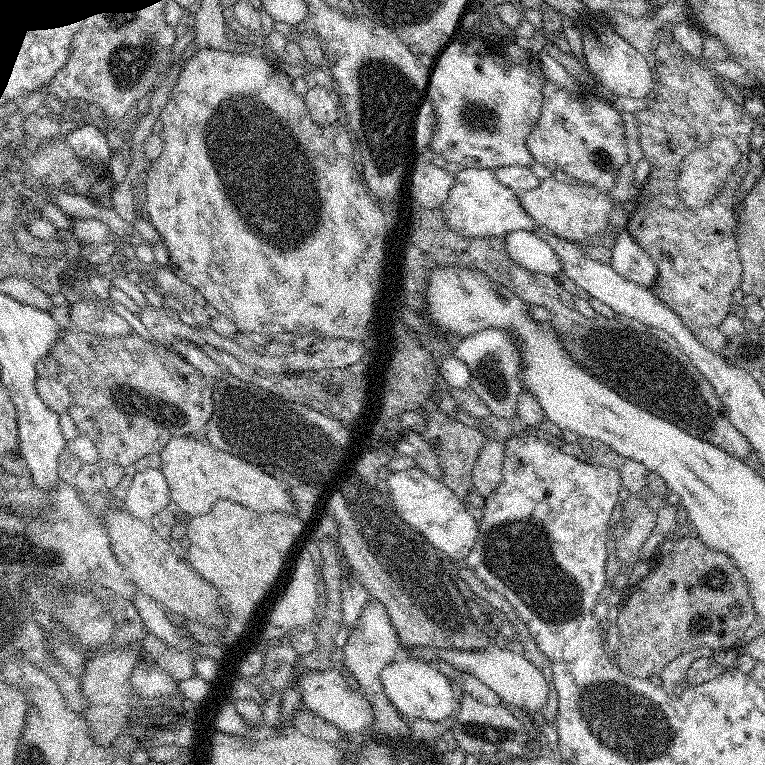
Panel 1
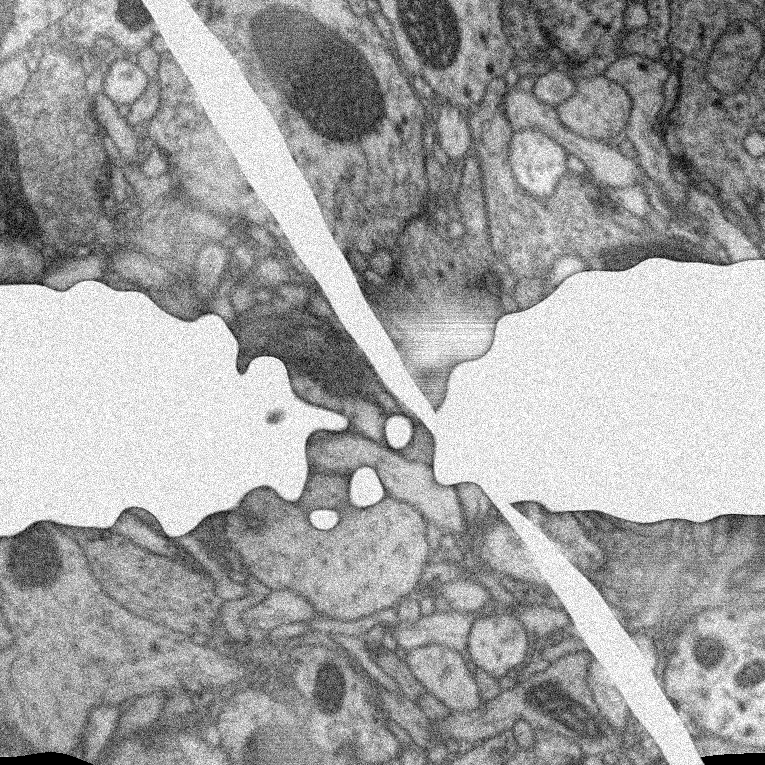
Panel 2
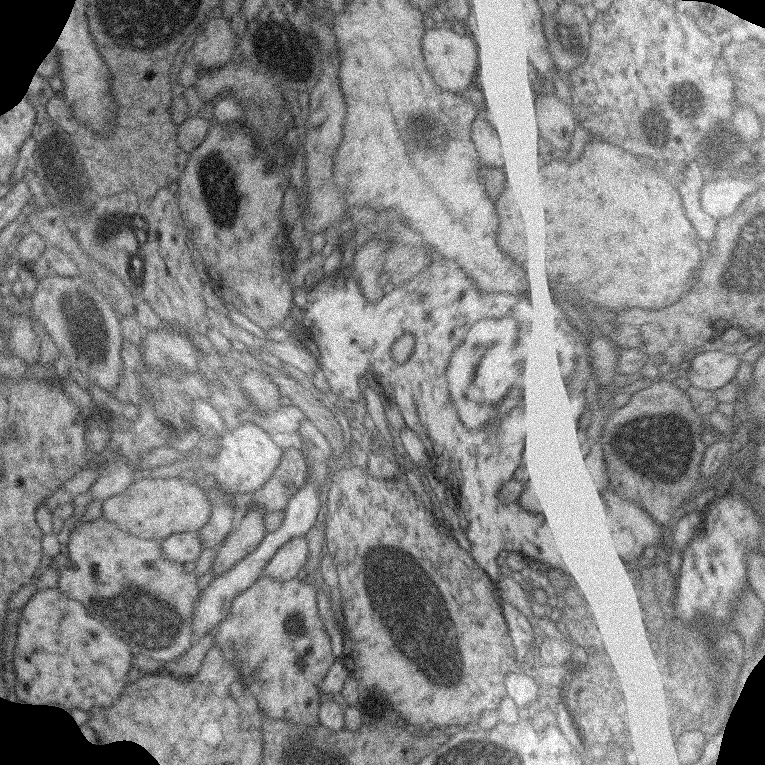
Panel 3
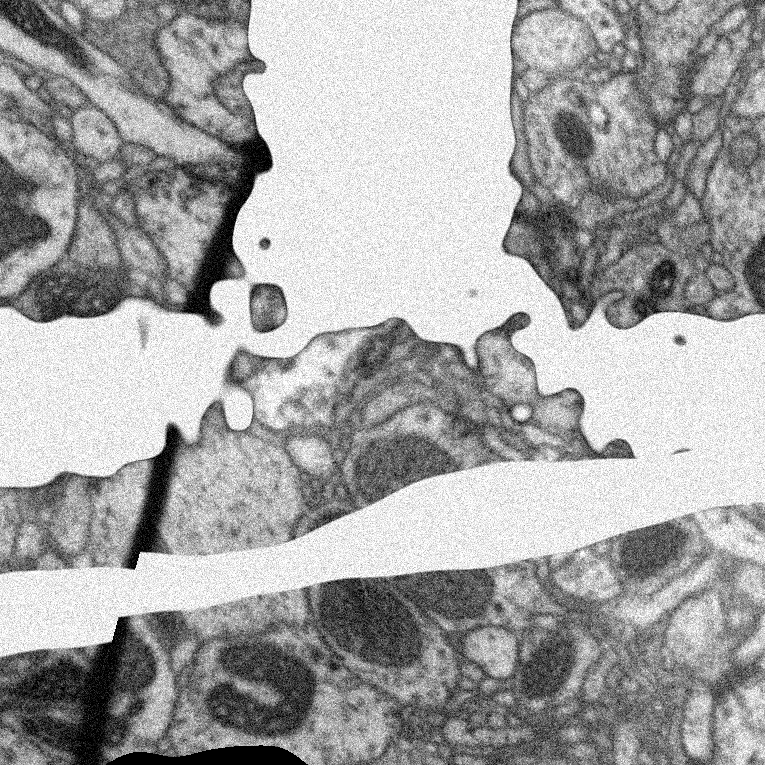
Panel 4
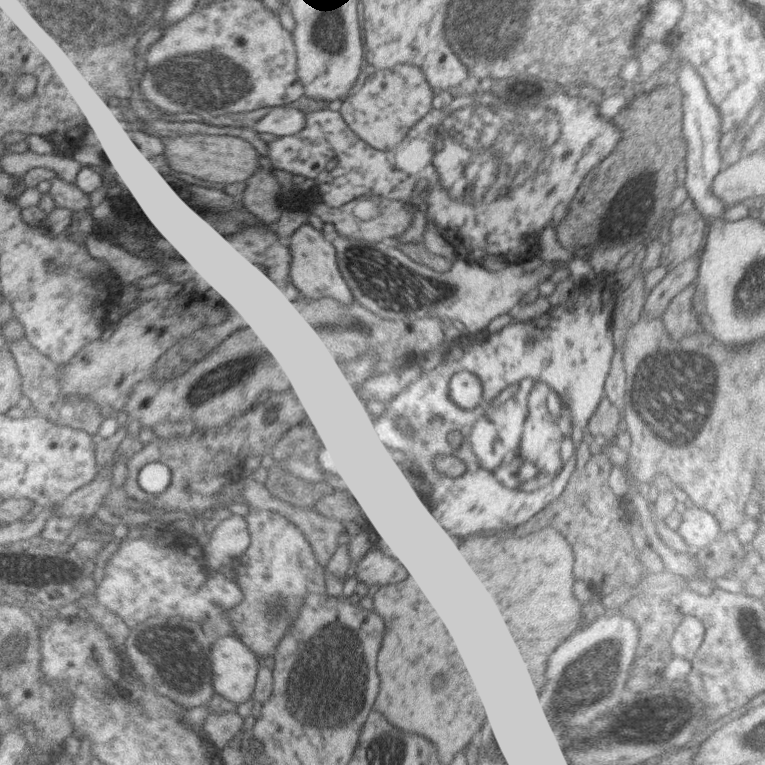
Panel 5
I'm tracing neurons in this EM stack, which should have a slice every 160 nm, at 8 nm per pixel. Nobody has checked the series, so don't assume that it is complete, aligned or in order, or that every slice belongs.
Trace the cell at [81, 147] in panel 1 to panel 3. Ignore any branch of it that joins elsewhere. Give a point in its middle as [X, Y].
[520, 686]

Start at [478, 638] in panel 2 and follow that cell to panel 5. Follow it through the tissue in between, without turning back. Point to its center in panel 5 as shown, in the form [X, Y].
[234, 664]

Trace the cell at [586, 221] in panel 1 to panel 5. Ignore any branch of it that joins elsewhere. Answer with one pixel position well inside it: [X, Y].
[221, 158]

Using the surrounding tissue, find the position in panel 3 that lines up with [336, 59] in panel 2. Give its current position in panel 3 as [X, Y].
[398, 631]

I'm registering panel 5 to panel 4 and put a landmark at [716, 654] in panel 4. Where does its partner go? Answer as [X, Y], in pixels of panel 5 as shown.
[20, 654]

